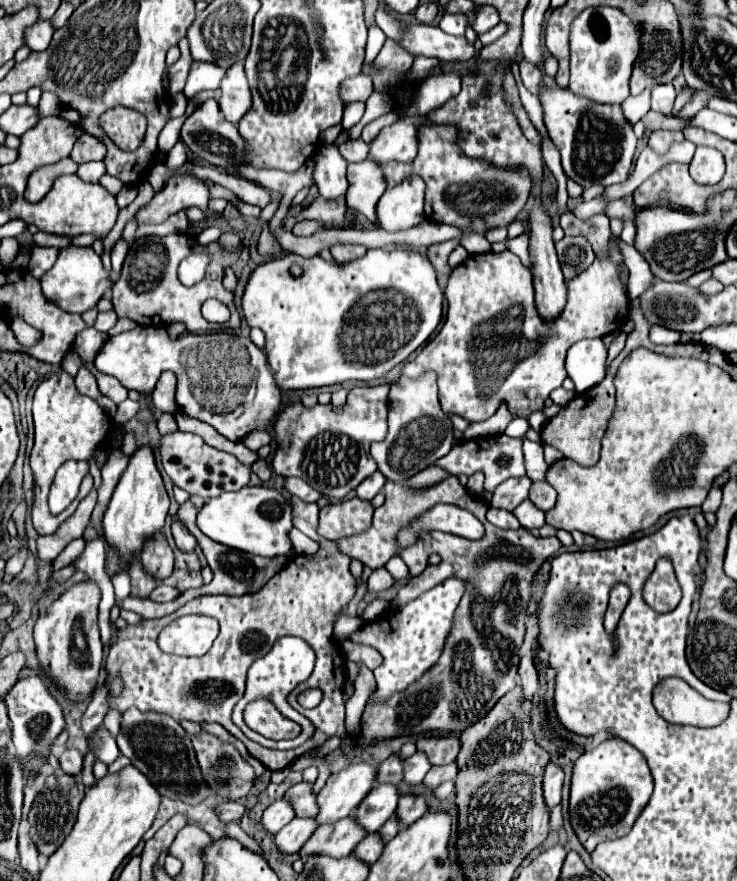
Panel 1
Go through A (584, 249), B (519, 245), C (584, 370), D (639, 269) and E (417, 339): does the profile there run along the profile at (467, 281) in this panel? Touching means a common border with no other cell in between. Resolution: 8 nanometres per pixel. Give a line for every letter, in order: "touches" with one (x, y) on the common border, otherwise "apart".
A: touches (582, 271)
B: touches (518, 258)
C: touches (571, 346)
D: touches (618, 249)
E: touches (443, 292)

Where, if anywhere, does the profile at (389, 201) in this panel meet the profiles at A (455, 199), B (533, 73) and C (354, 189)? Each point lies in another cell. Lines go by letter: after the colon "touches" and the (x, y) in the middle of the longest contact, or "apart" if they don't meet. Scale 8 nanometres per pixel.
A: touches (424, 189)
B: apart
C: touches (376, 206)

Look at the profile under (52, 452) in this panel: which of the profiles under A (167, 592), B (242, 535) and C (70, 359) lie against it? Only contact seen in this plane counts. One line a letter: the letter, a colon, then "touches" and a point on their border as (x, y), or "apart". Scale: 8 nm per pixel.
A: apart
B: apart
C: touches (67, 372)

